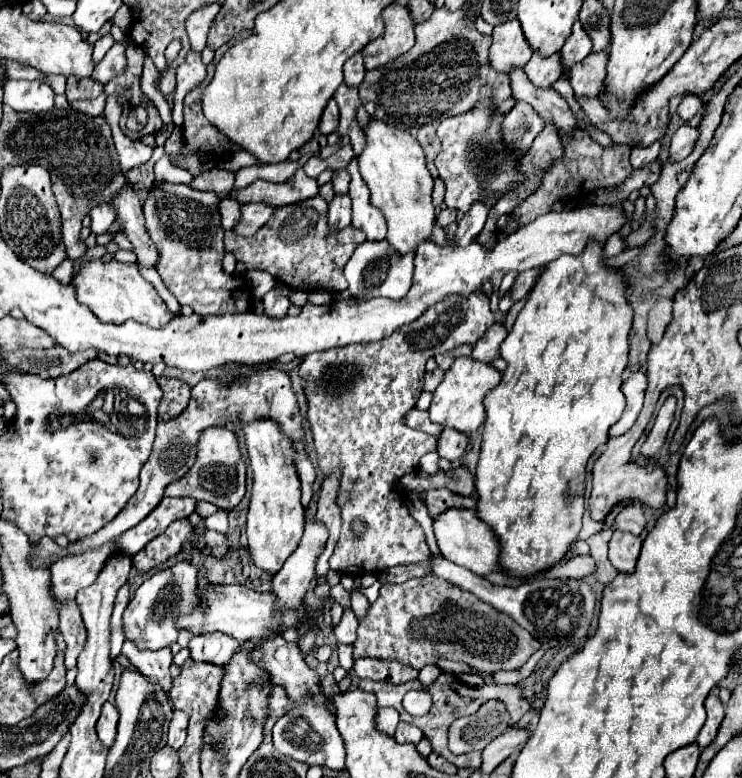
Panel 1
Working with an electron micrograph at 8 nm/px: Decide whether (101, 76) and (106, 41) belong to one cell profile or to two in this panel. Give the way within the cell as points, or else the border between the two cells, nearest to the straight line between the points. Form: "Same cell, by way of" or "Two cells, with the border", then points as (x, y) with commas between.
Two cells, with the border (95, 64), (98, 64), (98, 62), (100, 62), (100, 60), (104, 58), (106, 52), (110, 50), (110, 48), (115, 44), (115, 42)

